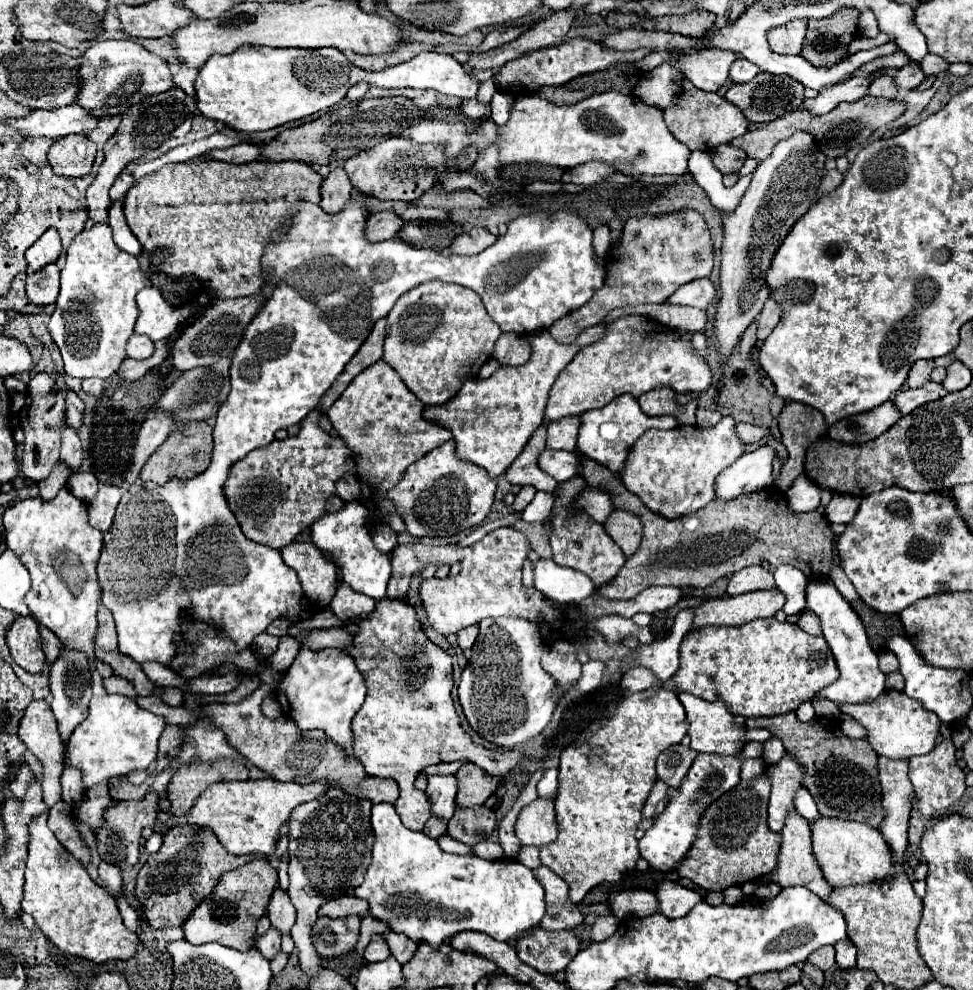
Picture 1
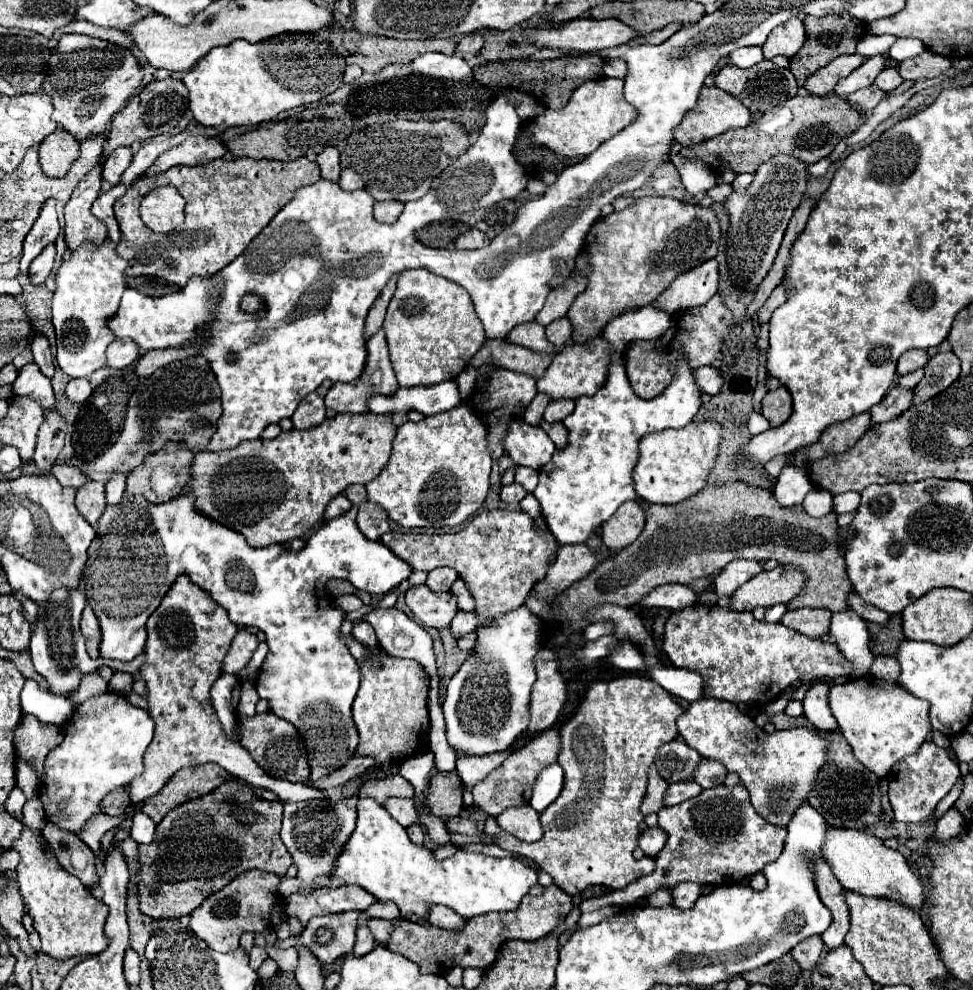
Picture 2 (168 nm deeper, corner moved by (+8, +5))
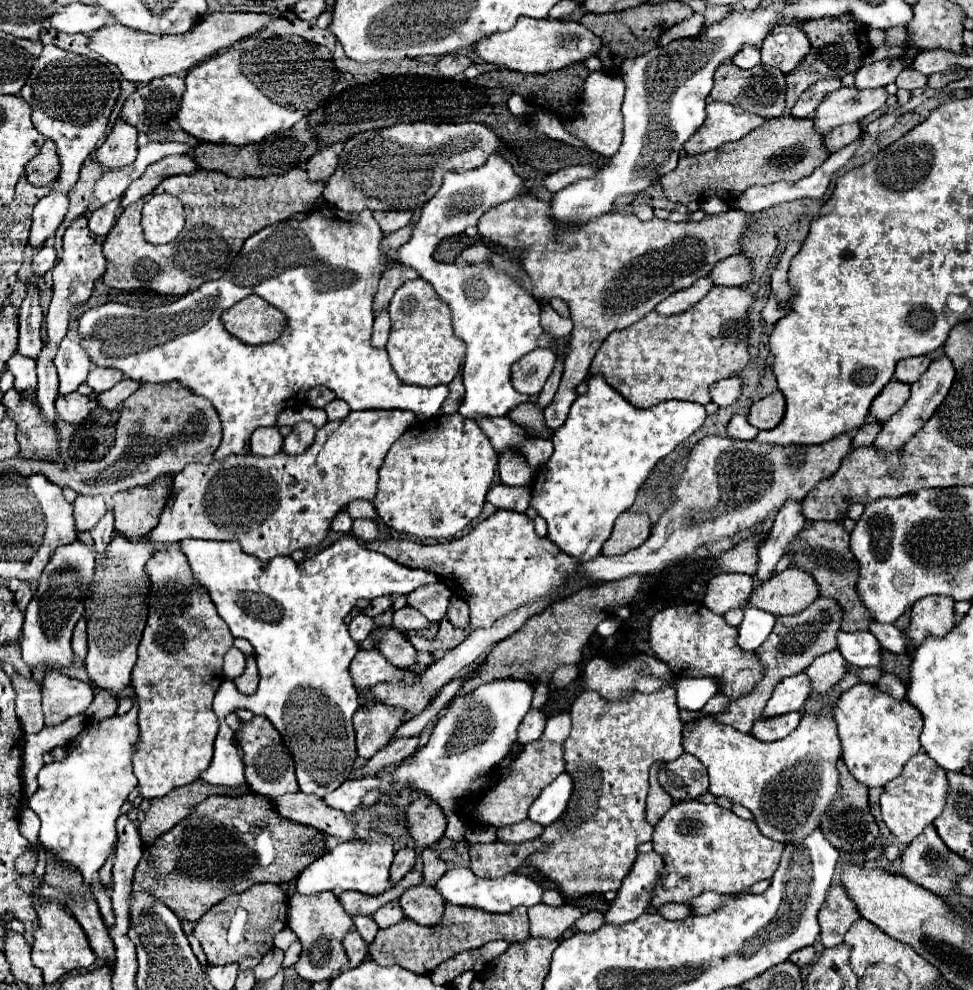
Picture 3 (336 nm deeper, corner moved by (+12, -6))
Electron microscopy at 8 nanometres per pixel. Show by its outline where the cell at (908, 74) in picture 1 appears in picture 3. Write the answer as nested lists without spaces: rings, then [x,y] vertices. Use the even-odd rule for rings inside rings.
[[[840,88],[826,96],[814,114],[814,124],[820,134],[828,134],[832,128],[848,122],[862,120],[874,110],[882,108],[888,100],[886,88],[876,90],[856,90],[856,88]]]

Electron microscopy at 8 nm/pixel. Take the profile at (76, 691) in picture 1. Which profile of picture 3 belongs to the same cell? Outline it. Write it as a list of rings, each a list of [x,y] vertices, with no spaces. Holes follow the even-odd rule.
[[[80,540],[70,546],[58,548],[52,560],[46,564],[40,586],[24,614],[20,648],[22,648],[22,658],[30,668],[42,666],[46,670],[62,670],[74,664],[76,654],[72,650],[70,638],[78,618],[84,612],[84,596],[88,594],[92,572],[94,572],[94,556]]]

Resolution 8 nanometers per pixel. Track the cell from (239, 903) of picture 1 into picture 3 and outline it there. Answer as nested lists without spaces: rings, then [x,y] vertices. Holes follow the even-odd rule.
[[[254,884],[250,890],[242,892],[242,894],[232,894],[226,896],[222,902],[214,904],[194,926],[194,936],[198,938],[198,942],[202,944],[202,950],[208,958],[208,964],[212,966],[222,966],[222,964],[230,964],[236,962],[240,964],[240,968],[254,968],[262,956],[274,948],[272,940],[274,934],[280,932],[282,928],[286,928],[286,916],[288,912],[288,898],[284,894],[284,890],[278,884]],[[238,910],[244,910],[244,922],[242,924],[242,938],[230,938],[228,930],[234,922],[234,916],[238,914]],[[268,934],[268,938],[266,938]]]

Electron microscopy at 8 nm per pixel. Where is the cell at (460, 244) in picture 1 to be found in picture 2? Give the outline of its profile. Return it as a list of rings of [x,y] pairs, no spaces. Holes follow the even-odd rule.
[[[470,229],[468,233],[460,235],[454,245],[456,245],[456,249],[480,249],[480,247],[486,247],[488,243],[490,243],[490,239],[486,233],[478,231],[478,229]]]

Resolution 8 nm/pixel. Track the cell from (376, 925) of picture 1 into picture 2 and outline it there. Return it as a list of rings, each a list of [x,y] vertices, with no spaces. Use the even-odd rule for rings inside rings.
[[[378,901],[378,903],[374,903],[370,909],[366,909],[364,913],[364,919],[370,919],[370,917],[378,917],[378,919],[398,919],[400,917],[400,913],[398,913],[398,907],[390,901]]]

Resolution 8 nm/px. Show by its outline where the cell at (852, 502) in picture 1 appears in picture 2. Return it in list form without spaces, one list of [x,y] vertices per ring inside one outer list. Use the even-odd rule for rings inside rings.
[[[840,493],[834,497],[834,513],[850,513],[860,505],[860,493]]]

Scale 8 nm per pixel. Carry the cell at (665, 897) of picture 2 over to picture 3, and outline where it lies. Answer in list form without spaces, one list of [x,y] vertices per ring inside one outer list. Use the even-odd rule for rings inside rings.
[[[664,904],[658,908],[658,914],[666,920],[682,920],[690,916],[690,906],[688,904]]]

